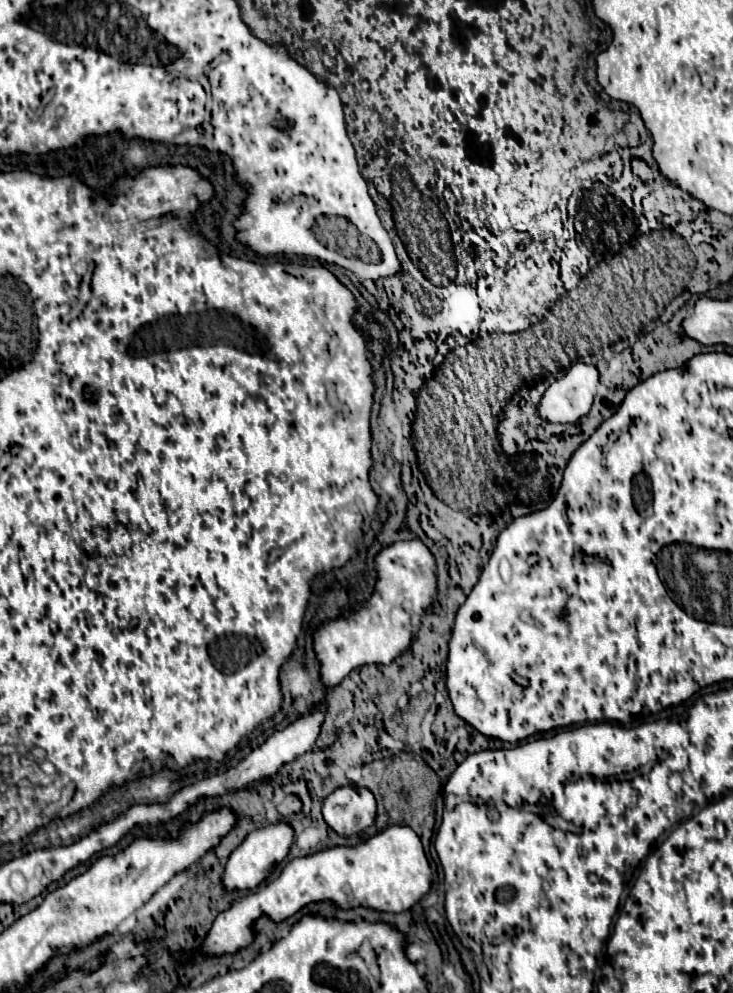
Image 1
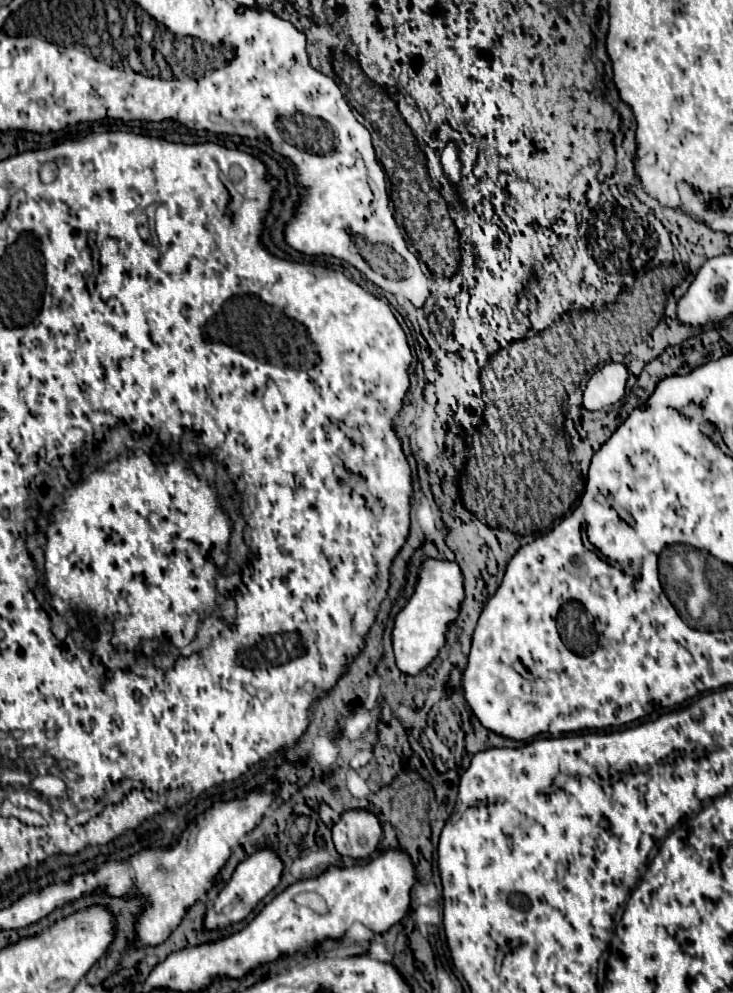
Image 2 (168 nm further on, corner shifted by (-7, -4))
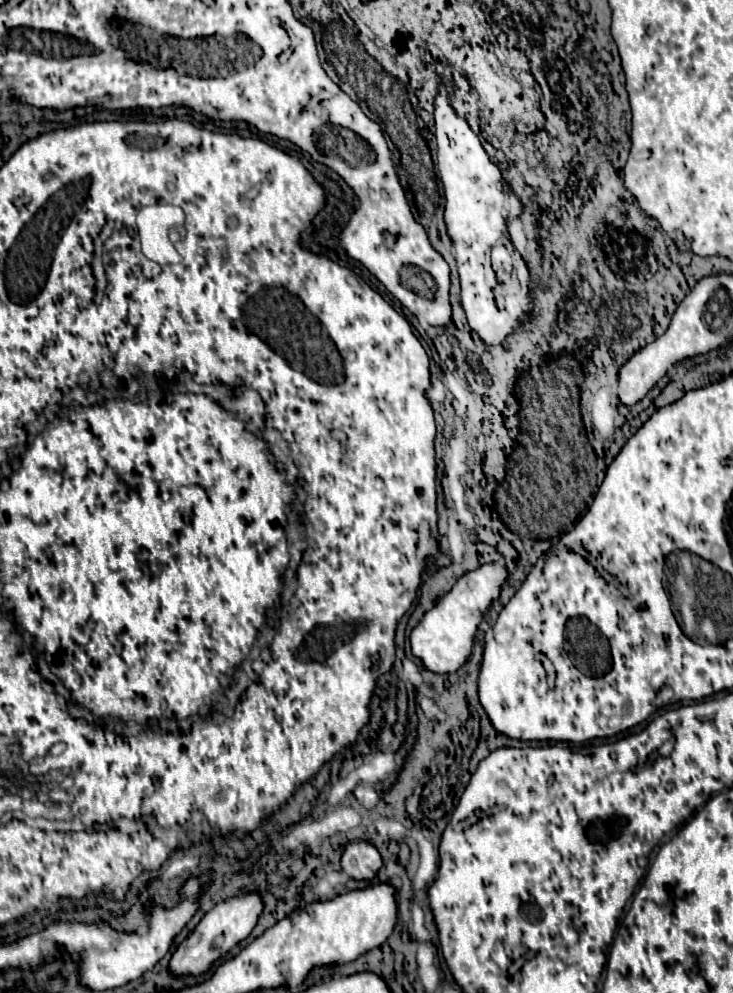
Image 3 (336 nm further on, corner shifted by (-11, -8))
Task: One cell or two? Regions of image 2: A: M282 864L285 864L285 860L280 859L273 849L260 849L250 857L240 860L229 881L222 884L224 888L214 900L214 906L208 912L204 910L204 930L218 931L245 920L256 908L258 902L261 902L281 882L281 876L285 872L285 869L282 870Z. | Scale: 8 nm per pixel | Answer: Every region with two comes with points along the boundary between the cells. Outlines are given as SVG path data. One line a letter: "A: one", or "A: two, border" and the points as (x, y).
A: one

